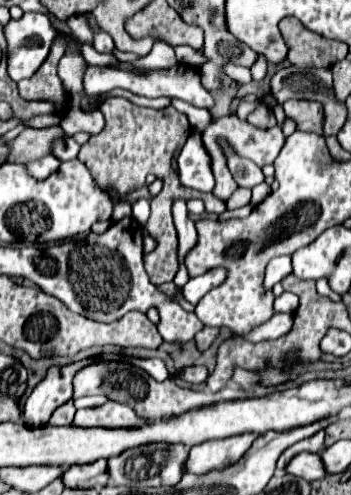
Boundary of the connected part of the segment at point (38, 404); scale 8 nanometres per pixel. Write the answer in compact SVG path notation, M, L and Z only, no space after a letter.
M83 360L64 368L50 368L46 378L32 390L30 398L26 400L24 422L32 428L46 426L52 412L58 406L66 404L66 400L72 400L74 374L92 362L93 360Z

